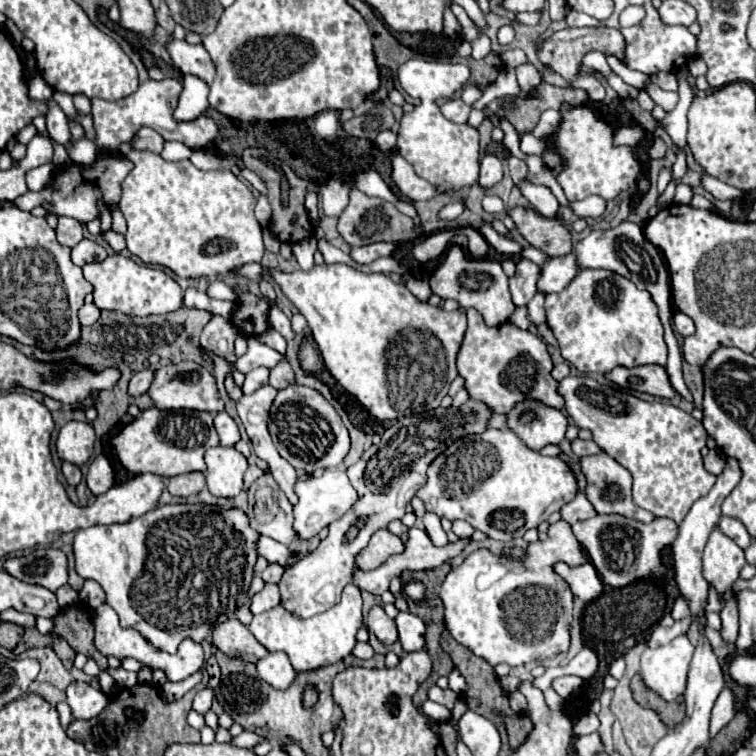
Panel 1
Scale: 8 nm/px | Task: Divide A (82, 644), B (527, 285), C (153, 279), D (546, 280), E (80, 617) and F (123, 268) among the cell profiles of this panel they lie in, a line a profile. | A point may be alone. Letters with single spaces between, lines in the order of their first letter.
A E
B
C F
D

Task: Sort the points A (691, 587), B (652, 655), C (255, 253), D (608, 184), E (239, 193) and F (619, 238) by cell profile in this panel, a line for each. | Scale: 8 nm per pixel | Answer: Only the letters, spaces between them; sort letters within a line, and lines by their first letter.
A
B
C E
D
F

